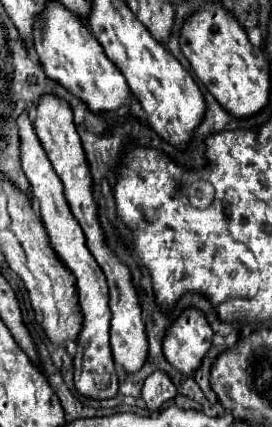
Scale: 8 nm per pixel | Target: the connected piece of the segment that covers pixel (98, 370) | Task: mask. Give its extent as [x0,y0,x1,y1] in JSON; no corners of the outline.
[19,115,119,399]

